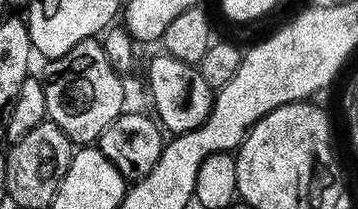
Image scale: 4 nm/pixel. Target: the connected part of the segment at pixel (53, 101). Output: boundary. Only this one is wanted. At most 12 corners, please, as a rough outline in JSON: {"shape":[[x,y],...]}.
{"shape":[[99,41],[59,59],[46,108],[76,144],[125,113],[121,75]]}

